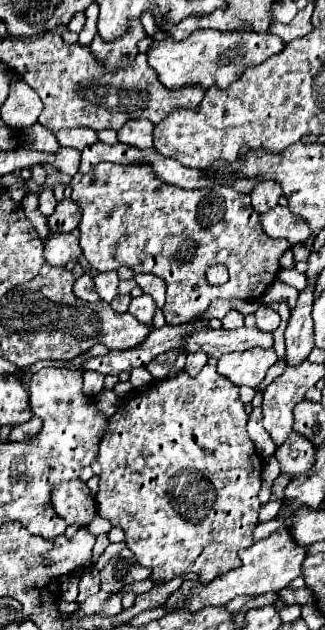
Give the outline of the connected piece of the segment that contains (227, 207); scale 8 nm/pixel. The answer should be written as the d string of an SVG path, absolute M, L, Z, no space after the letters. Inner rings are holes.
M98 163L88 173L76 173L70 185L72 199L76 199L82 209L82 221L78 229L80 247L86 261L96 271L110 271L114 269L116 261L116 265L130 267L134 273L162 277L166 283L164 317L168 325L178 325L200 317L216 297L260 297L276 279L280 271L280 257L292 249L292 245L284 243L284 239L272 239L262 231L258 213L252 209L250 195L246 193L220 189L220 193L214 197L212 189L186 191L156 179L148 165L118 163ZM216 263L226 265L230 273L228 283L220 287L212 287L206 281L206 269Z

